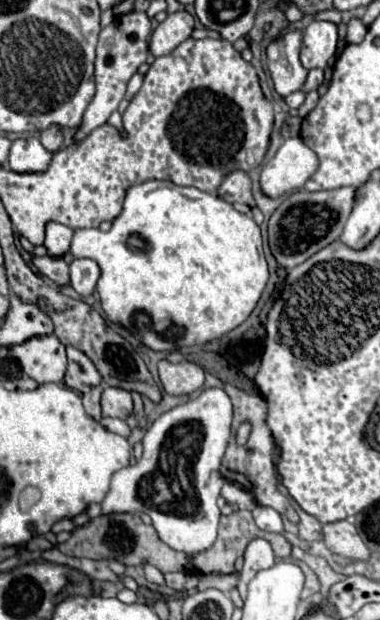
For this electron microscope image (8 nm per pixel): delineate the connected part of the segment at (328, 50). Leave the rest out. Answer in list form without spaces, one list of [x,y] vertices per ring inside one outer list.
[[[313,20],[303,30],[303,46],[301,46],[301,62],[307,70],[325,68],[327,60],[337,50],[337,26],[333,22],[317,22]]]

